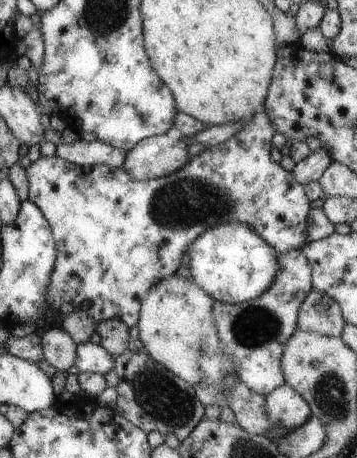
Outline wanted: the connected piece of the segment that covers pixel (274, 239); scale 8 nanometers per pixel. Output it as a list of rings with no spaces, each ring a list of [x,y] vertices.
[[[259,111],[251,120],[229,139],[218,143],[214,146],[206,146],[206,149],[194,155],[181,169],[170,173],[167,177],[158,177],[155,179],[134,180],[122,167],[109,167],[104,165],[92,165],[83,167],[71,164],[59,156],[43,157],[31,162],[26,167],[26,175],[28,177],[28,199],[31,200],[43,212],[45,219],[49,222],[52,229],[53,239],[56,241],[57,257],[53,271],[50,273],[50,282],[46,289],[46,313],[61,313],[61,315],[69,315],[73,312],[83,312],[92,317],[96,323],[107,320],[121,320],[130,329],[138,325],[140,307],[145,298],[149,295],[149,290],[162,279],[177,273],[177,269],[181,265],[183,254],[188,251],[189,245],[195,241],[206,229],[212,228],[223,222],[237,222],[239,224],[248,225],[257,235],[260,235],[276,253],[286,252],[292,249],[302,249],[307,243],[305,241],[305,232],[307,229],[306,219],[311,207],[310,199],[305,195],[304,185],[295,181],[293,174],[286,171],[280,164],[271,160],[270,149],[271,138],[275,134],[274,127],[270,124],[270,117],[265,111]]]

